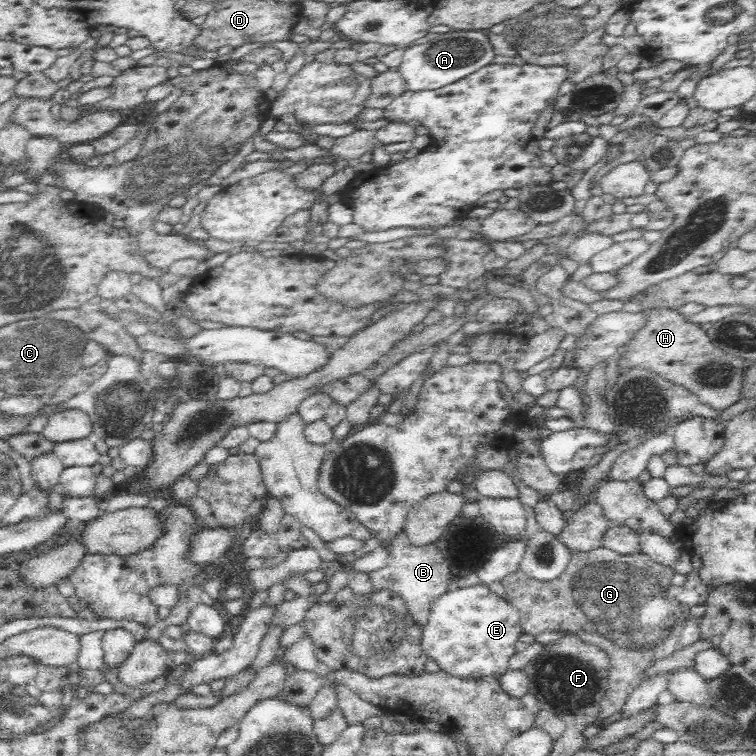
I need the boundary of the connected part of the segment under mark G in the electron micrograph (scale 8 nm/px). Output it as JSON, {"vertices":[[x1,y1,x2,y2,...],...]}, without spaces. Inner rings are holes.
{"vertices":[[604,547,588,552,574,552,565,571,548,582,540,582,526,576,519,570,508,574,501,580,505,593,502,596,520,613,521,630,523,634,534,637,544,633,560,631,579,637,582,641,591,642,604,650,609,657,609,686,600,704,597,720,606,720,619,713,626,705,626,700,643,682,643,673,658,660,670,657,674,652,682,651,688,646,701,641,701,631,698,619,690,613,689,607,678,602,673,595,669,599,664,594,670,594,670,580,675,571,655,563,648,558,644,571,644,560,640,556,618,556,618,568,614,558,614,551,604,550]]}

